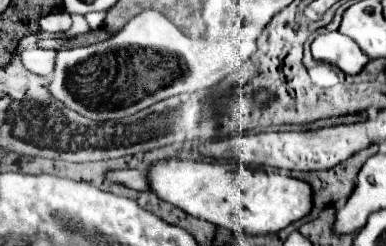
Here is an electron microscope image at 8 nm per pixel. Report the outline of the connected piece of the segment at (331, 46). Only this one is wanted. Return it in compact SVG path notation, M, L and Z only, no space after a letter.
M340 32L320 34L312 42L312 56L314 60L336 66L344 74L358 74L368 62L368 56L358 48L358 44Z

